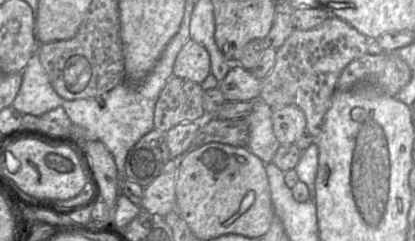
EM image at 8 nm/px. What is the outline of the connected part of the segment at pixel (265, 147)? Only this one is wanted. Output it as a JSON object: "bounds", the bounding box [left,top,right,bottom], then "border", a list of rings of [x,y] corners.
{"bounds":[244,98,281,165],"border":[[[261,98],[254,100],[252,112],[244,119],[248,124],[249,140],[247,148],[265,165],[272,163],[281,146],[272,125],[273,109]]]}

